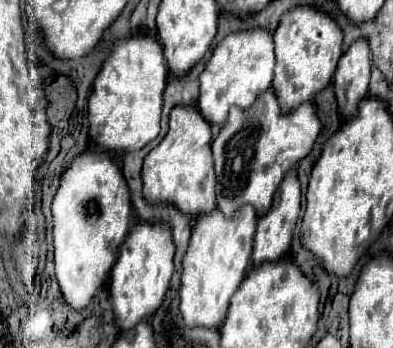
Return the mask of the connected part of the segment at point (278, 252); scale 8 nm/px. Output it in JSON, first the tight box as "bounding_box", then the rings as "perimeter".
{"bounding_box":[251,169,301,267],"perimeter":[[[291,169],[287,171],[287,175],[283,177],[283,183],[279,185],[279,191],[275,193],[271,209],[257,221],[257,231],[253,239],[253,255],[251,255],[255,267],[265,261],[279,261],[289,251],[299,211],[301,211],[301,187],[299,187],[297,173]]]}

